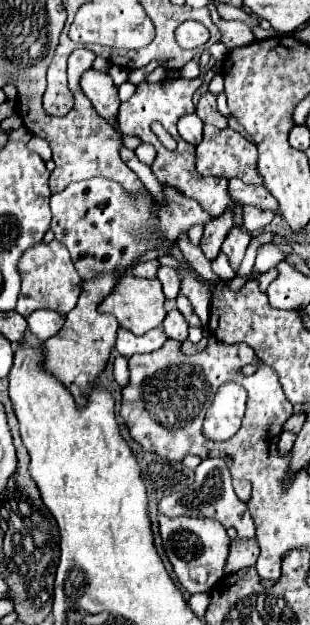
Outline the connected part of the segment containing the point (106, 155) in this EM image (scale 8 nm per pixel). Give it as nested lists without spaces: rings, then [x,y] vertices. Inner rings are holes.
[[[79,48],[73,50],[68,58],[68,87],[74,96],[73,108],[67,116],[57,118],[57,116],[49,116],[45,112],[39,112],[39,104],[35,104],[35,108],[29,108],[29,116],[31,116],[31,124],[27,128],[31,128],[31,134],[41,136],[49,142],[51,150],[53,150],[53,162],[57,164],[57,168],[51,172],[49,178],[49,188],[51,194],[61,192],[63,188],[67,188],[71,182],[79,182],[79,180],[87,180],[93,176],[103,176],[109,180],[115,180],[123,186],[123,190],[127,190],[131,196],[147,196],[147,188],[143,186],[143,182],[137,178],[137,174],[119,158],[119,146],[121,146],[121,134],[115,132],[115,128],[111,124],[107,124],[99,114],[97,114],[90,100],[83,92],[79,92],[79,76],[91,68],[95,60],[95,54],[87,48]]]

